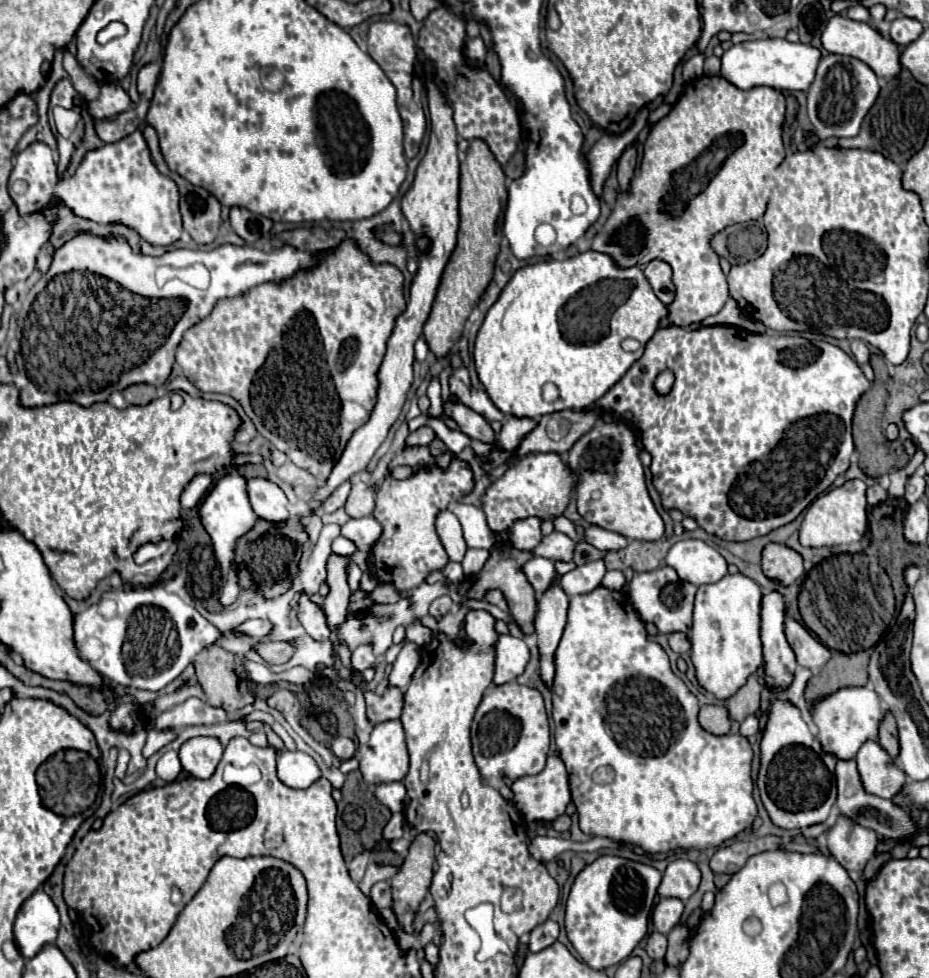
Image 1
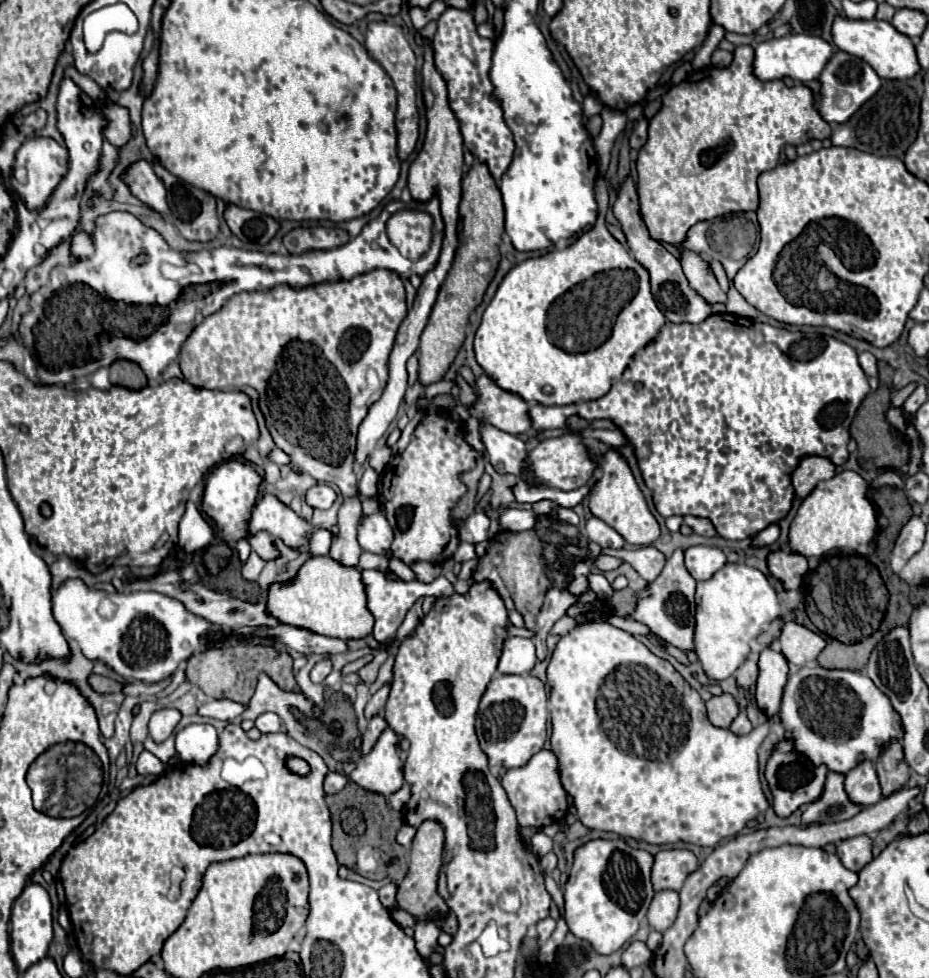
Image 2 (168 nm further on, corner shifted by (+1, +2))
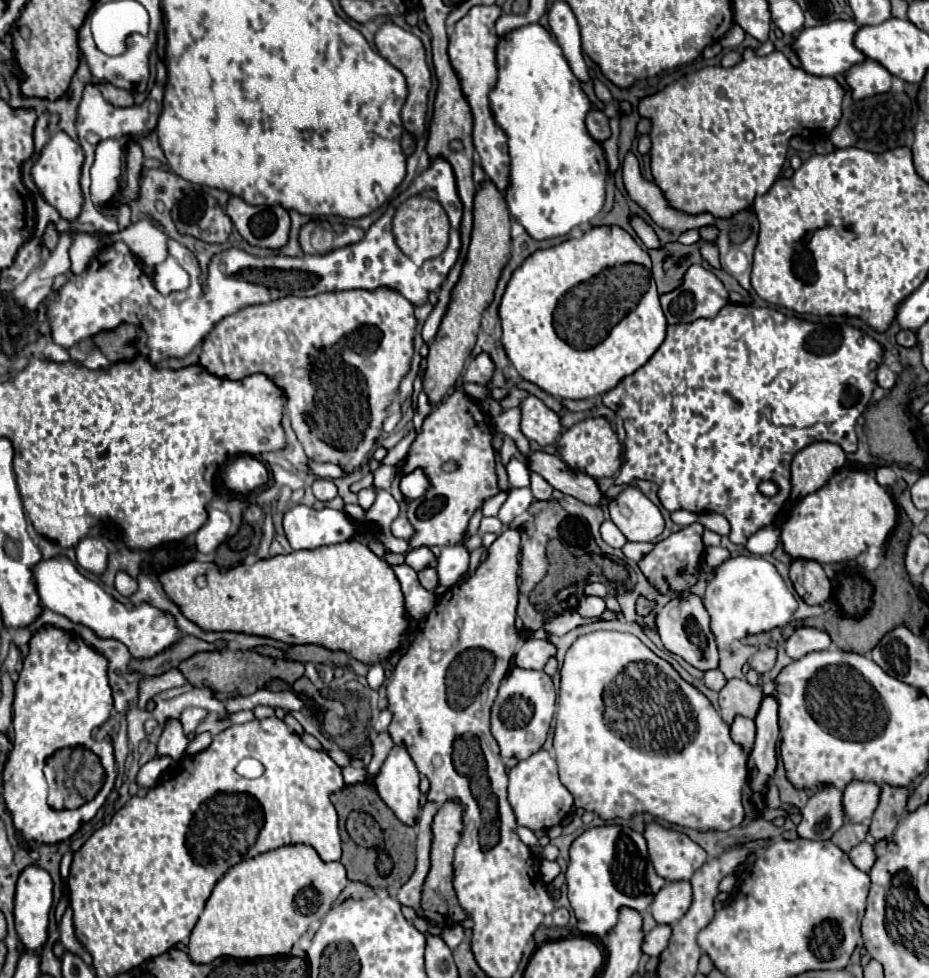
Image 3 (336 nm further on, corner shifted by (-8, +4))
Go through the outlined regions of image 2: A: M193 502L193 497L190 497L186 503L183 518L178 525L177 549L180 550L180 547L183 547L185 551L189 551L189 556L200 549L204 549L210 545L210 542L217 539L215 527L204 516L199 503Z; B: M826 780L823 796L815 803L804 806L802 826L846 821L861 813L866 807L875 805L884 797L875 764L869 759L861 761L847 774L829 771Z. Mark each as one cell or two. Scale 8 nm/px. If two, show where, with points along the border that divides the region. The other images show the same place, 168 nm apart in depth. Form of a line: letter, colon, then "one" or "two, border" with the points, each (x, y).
A: one
B: two, border (845, 774), (843, 785), (846, 794), (854, 802), (866, 806)

